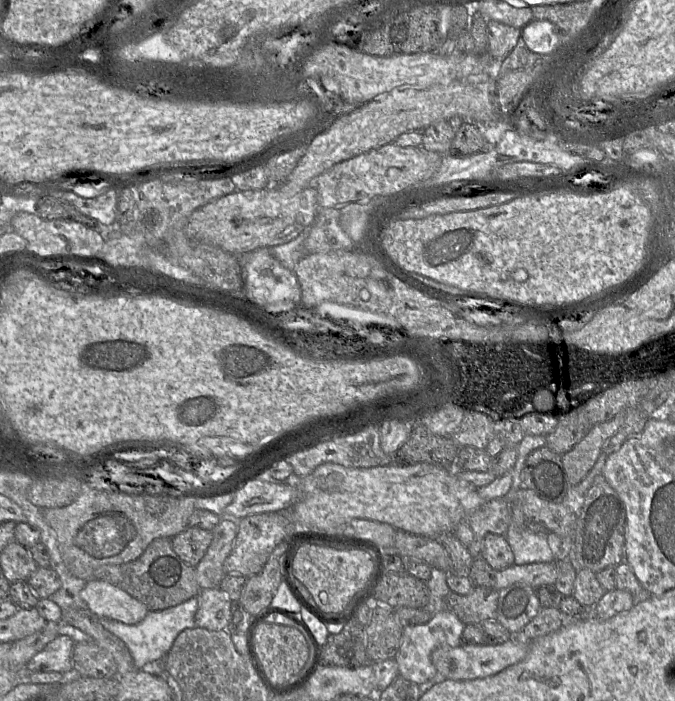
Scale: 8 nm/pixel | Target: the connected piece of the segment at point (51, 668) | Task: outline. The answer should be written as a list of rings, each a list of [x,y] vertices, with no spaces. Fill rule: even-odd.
[[[59,634],[26,664],[25,674],[32,672],[60,672],[64,675],[72,675],[72,652],[75,644],[70,637]]]

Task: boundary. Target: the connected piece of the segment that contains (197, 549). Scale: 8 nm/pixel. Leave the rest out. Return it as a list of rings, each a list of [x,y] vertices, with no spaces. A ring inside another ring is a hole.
[[[187,527],[171,538],[172,549],[185,563],[197,566],[213,539],[211,530]]]

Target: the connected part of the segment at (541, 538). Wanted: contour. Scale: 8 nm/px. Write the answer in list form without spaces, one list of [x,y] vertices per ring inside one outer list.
[[[511,516],[511,524],[504,536],[513,551],[516,565],[555,561],[547,541],[548,532],[532,533],[519,528],[512,523]]]

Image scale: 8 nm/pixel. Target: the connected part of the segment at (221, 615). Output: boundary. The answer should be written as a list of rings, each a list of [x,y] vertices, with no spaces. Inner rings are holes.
[[[207,588],[200,590],[196,597],[196,626],[211,631],[227,630],[232,602],[227,595],[220,588]]]

